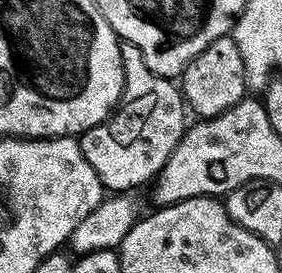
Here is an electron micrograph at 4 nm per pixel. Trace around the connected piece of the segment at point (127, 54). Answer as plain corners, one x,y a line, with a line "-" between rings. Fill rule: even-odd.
126,44
122,48
121,60
125,63
123,97
124,99
133,100
133,111
137,111
139,103
161,103
161,107
165,105
165,115
153,113
153,119
149,119
149,115
141,115
141,117
147,117
147,129
143,129
143,159
141,159
141,165
113,165
111,161
105,161
99,155
99,147
105,147
107,143
93,143
95,141
93,139
95,133
89,129
86,133
80,134
79,144
83,151
83,159
87,159
87,163
91,163
91,167
95,171
97,178
100,179
102,186
106,190
113,189
109,191
117,195
128,194
130,191
133,191
129,189
137,189
140,185
147,184
146,186
148,186
156,178
157,174
161,172
161,168
165,166
167,159
175,151
175,147
180,143
181,136
184,135
187,128
187,120
185,121
187,106
180,88
170,78
160,77
157,73
153,73
151,67
147,67
141,52
131,44
-
155,117
161,123
157,123
-
149,127
153,127
153,131

